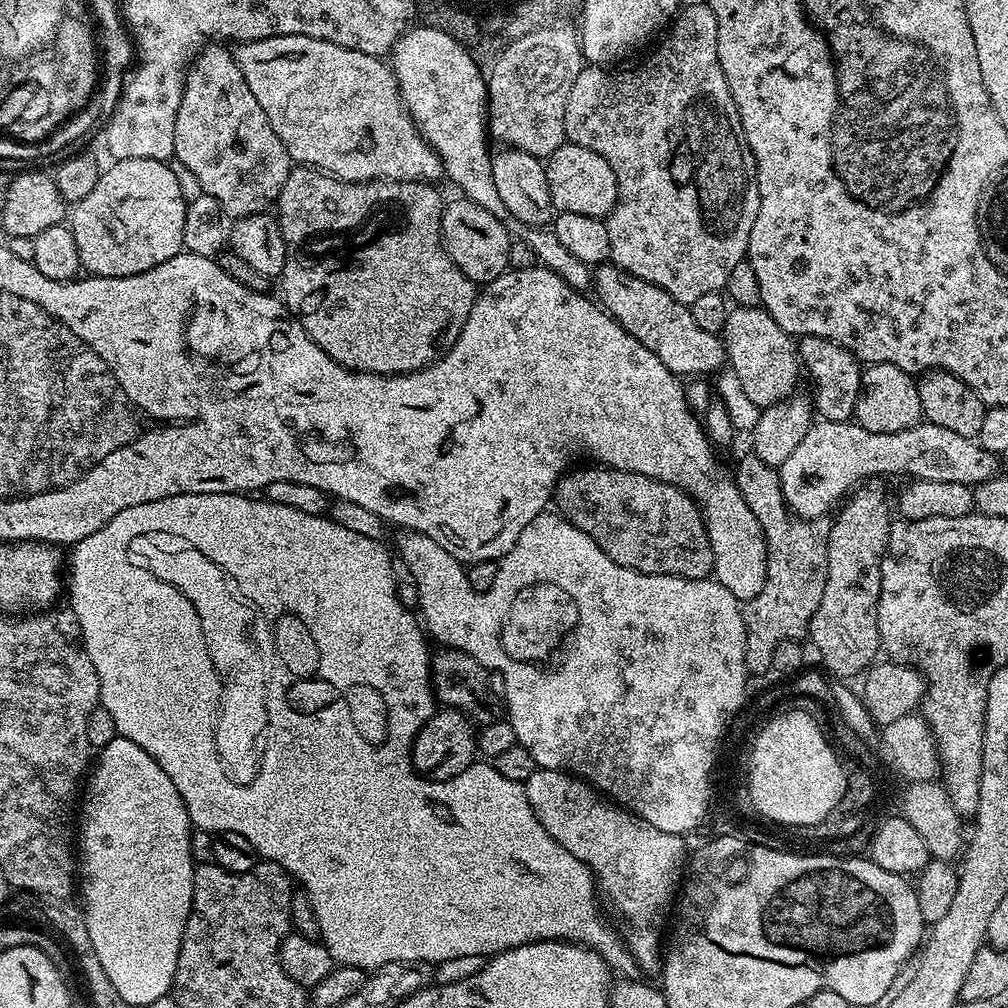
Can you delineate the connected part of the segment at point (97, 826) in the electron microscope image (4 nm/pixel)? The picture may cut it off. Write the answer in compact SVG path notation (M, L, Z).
M119 734L113 735L113 737L113 740L101 750L100 757L97 760L95 757L94 767L86 780L88 797L85 800L83 797L78 808L78 876L82 884L84 880L82 911L90 934L90 942L94 946L94 954L98 954L98 962L102 962L102 970L106 970L106 978L110 978L110 982L114 982L114 990L118 990L118 994L122 994L122 998L126 998L129 1006L142 1006L146 1002L154 1002L158 998L169 995L172 990L174 974L178 966L178 954L182 946L184 923L190 914L194 898L194 874L197 866L191 856L191 836L194 825L178 794L178 789L175 788L174 782L170 782L166 770L162 770L162 766L158 766L158 762L154 762L154 758L150 758L150 754L146 754L146 750L142 750L142 746L130 742L125 736Z

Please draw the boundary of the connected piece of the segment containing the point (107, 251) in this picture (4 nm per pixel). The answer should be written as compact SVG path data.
M126 158L109 165L101 171L98 186L70 208L70 227L74 242L78 242L81 269L94 276L133 276L154 270L154 266L162 266L162 262L179 256L185 251L183 230L187 203L184 188L176 177L177 169L154 158Z

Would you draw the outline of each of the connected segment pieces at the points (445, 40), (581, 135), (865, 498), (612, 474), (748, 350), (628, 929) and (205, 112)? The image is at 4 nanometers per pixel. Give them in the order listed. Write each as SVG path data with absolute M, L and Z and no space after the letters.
M423 26L409 28L390 53L390 67L400 87L404 107L416 123L420 137L444 161L444 176L452 179L467 199L478 202L478 206L486 206L486 210L506 226L513 240L526 242L543 267L554 270L554 274L561 276L575 292L587 293L594 280L589 265L578 262L578 258L574 258L547 227L535 228L526 222L518 222L518 218L506 210L502 198L498 198L492 173L493 153L488 152L488 85L485 73L480 73L475 58L468 52L471 51L465 45L450 38L450 34L442 34L442 30Z
M706 2L692 4L689 8L681 7L667 32L668 37L637 68L624 68L621 72L607 72L609 69L604 66L581 68L578 78L574 78L574 86L570 86L570 98L566 98L564 135L567 143L586 146L586 150L602 154L602 158L610 162L610 170L614 170L614 178L618 180L616 205L612 213L606 217L610 234L611 263L634 274L634 278L642 278L666 290L670 298L691 306L694 298L721 291L726 278L730 278L730 270L734 270L734 266L738 266L738 262L747 257L750 230L754 226L754 218L758 218L760 199L756 185L756 163L744 137L742 122L738 118L738 106L734 106L726 74L722 74L722 62L718 62L718 18L714 18L714 10L710 10Z
M869 478L859 485L839 505L835 513L836 521L831 521L828 529L828 569L826 570L826 590L822 590L822 602L818 602L818 610L814 610L814 618L808 627L808 636L820 655L823 667L833 677L859 677L877 663L881 655L880 631L878 630L878 602L882 586L882 562L888 551L888 508L884 505L884 488L879 479Z
M607 466L592 467L596 468L569 471L561 476L554 493L554 508L571 524L578 526L582 534L594 538L594 542L598 542L598 550L602 550L606 558L618 562L618 566L651 576L681 576L687 580L707 580L712 576L714 554L710 550L704 516L700 512L700 505L687 492L673 484L646 478L646 474L634 474Z
M762 306L733 307L726 318L722 333L726 364L738 376L742 391L761 410L787 400L797 391L796 379L802 376L802 365L797 345Z
M537 768L523 786L530 810L534 810L534 818L542 822L546 834L588 866L599 895L603 899L605 896L609 906L624 919L622 939L641 973L657 971L662 964L660 931L666 928L664 915L669 915L686 875L685 837L650 826L650 822L605 798L591 784L566 772Z
M209 43L187 69L182 102L178 106L178 122L174 126L174 160L200 183L201 193L218 200L225 217L239 218L263 213L275 205L294 162L288 157L286 146L282 146L278 134L274 134L270 122L266 122L266 114L262 114L258 98L250 94L250 86L246 86L246 78L242 76L235 55L216 44L219 43Z

